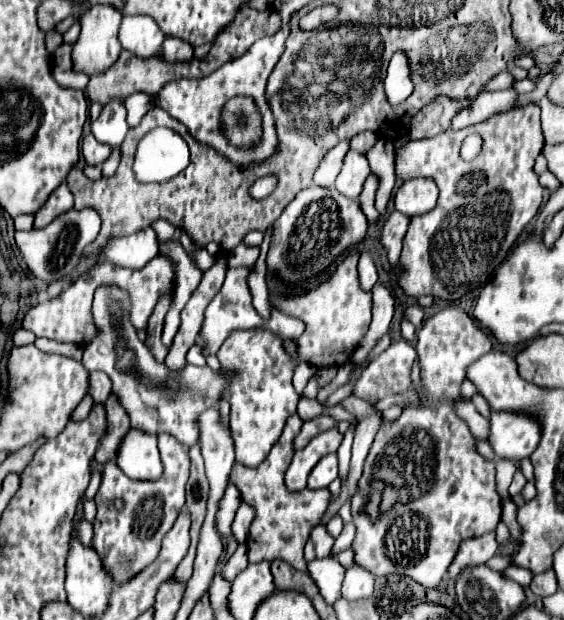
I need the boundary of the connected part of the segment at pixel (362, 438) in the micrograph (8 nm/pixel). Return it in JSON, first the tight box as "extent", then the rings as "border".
{"extent":[321,396,385,526],"border":[[[349,396],[343,400],[343,406],[347,412],[351,412],[357,418],[357,426],[355,426],[355,444],[353,444],[353,454],[351,454],[351,462],[349,462],[349,474],[347,480],[341,484],[341,494],[329,504],[327,512],[321,518],[321,526],[325,526],[331,518],[335,518],[339,514],[339,508],[353,498],[353,494],[357,492],[357,484],[359,478],[363,474],[363,462],[369,454],[369,448],[373,444],[375,434],[379,432],[379,428],[385,424],[383,420],[383,412],[379,412],[373,404],[367,404],[365,400],[359,400],[357,396]]]}

